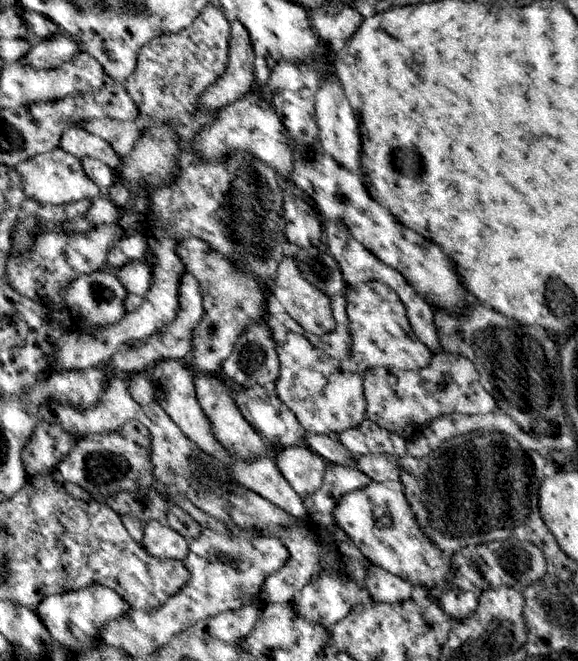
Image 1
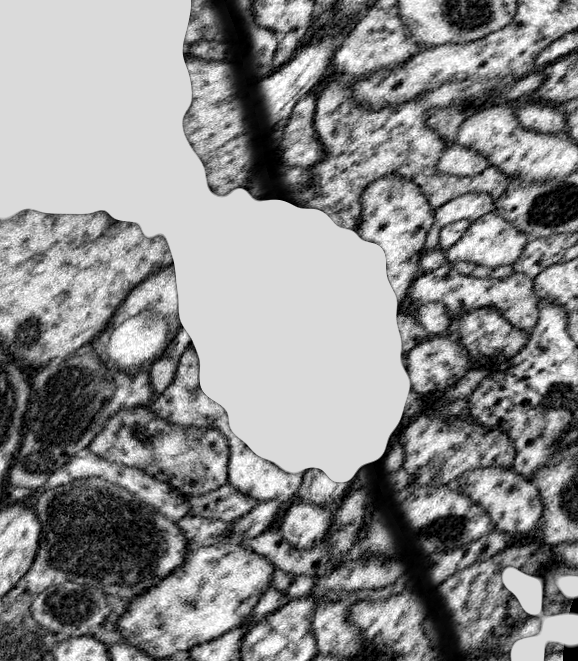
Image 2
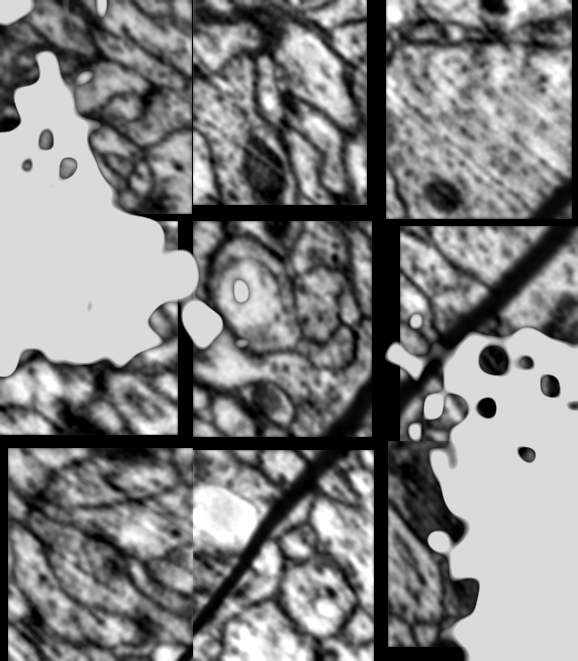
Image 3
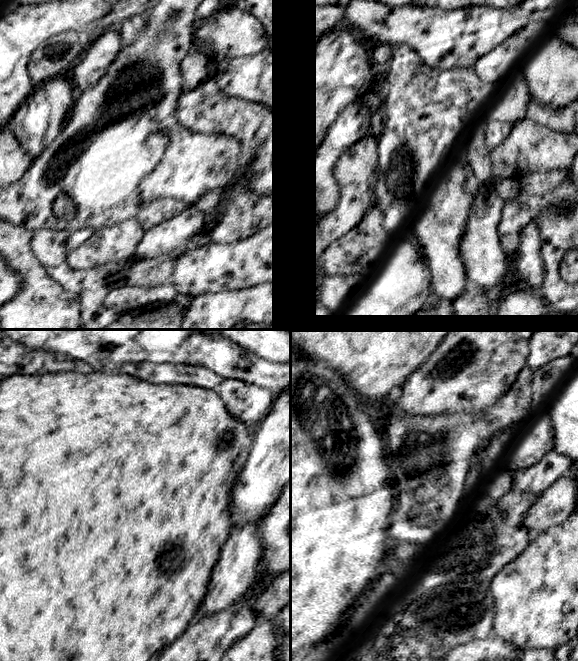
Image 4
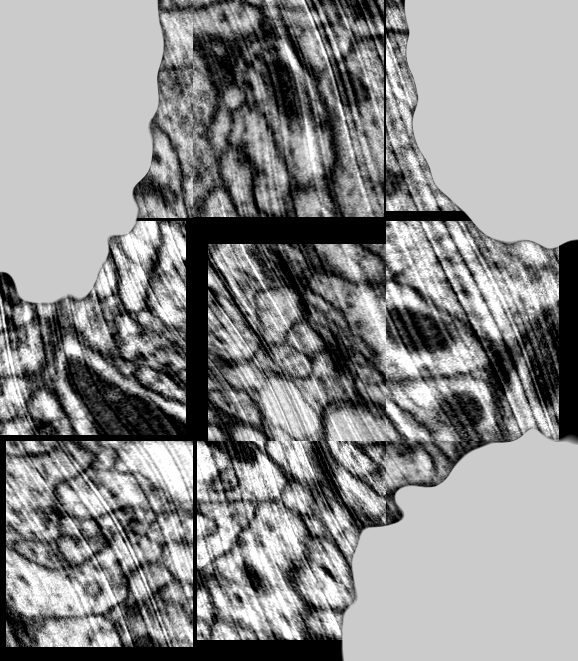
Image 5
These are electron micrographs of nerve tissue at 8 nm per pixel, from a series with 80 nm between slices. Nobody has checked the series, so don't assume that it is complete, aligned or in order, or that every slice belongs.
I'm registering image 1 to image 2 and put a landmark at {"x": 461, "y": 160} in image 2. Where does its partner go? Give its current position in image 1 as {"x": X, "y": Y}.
{"x": 102, "y": 99}

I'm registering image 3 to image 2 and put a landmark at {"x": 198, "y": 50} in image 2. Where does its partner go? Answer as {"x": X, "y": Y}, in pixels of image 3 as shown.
{"x": 452, "y": 30}

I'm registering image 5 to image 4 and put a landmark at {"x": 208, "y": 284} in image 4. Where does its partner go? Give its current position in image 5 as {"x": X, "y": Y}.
{"x": 92, "y": 604}

